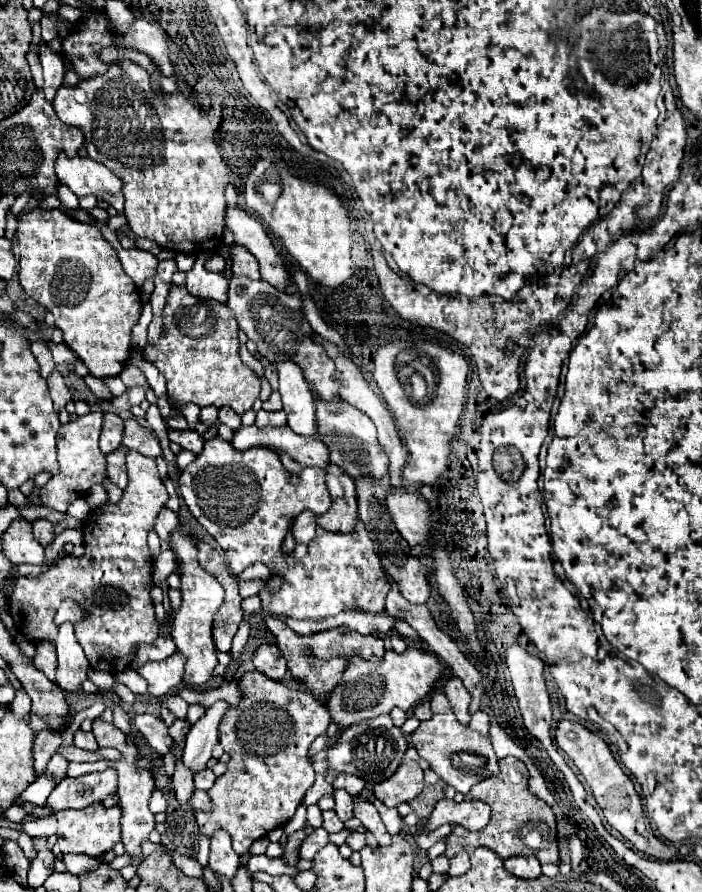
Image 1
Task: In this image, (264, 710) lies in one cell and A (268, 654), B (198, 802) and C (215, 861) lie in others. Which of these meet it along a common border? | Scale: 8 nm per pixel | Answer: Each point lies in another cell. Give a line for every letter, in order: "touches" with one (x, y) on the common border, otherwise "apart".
A: touches (268, 677)
B: touches (205, 809)
C: touches (230, 839)

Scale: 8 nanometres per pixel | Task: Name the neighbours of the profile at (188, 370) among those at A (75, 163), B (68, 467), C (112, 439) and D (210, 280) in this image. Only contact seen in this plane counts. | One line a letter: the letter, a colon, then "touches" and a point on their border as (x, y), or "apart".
A: apart
B: apart
C: apart
D: touches (202, 298)

